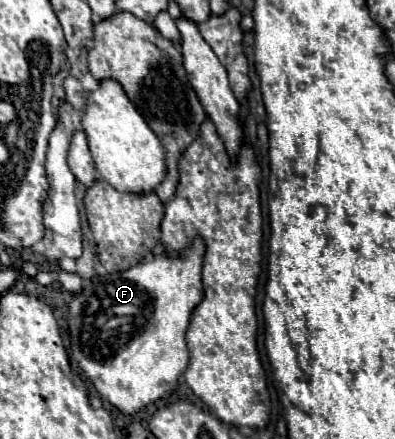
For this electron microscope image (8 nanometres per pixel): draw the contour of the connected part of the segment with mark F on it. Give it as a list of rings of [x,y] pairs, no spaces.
[[[195,239],[193,247],[185,251],[185,257],[153,257],[127,271],[95,275],[85,281],[83,291],[69,303],[69,333],[71,353],[95,389],[111,405],[123,413],[137,413],[141,407],[165,397],[175,385],[177,377],[185,371],[189,351],[185,345],[185,331],[193,307],[203,299],[201,291],[201,259],[205,245]]]

